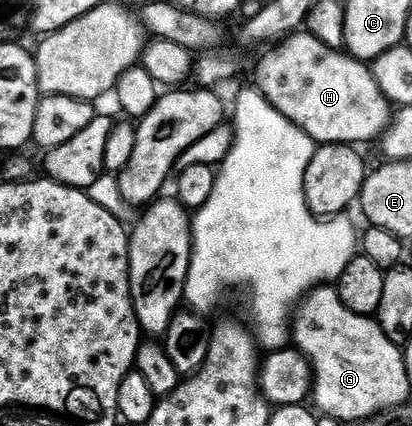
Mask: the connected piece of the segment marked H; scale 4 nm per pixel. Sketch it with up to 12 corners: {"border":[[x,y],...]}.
{"border":[[307,31],[258,88],[320,145],[375,142],[390,102],[371,68]]}

